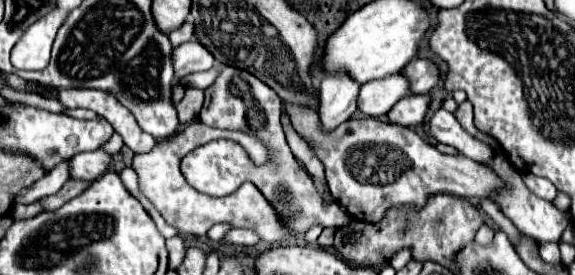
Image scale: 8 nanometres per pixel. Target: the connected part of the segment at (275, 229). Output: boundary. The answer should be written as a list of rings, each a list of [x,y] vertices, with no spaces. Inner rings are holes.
[[[195,120],[191,122],[185,130],[181,130],[177,136],[159,142],[149,154],[135,154],[133,158],[133,168],[139,174],[139,188],[141,192],[153,202],[153,206],[161,212],[161,216],[167,220],[167,224],[179,228],[181,234],[193,234],[193,236],[205,236],[207,230],[217,224],[217,222],[229,222],[235,228],[251,228],[255,230],[261,240],[275,244],[275,242],[283,242],[287,238],[297,238],[297,232],[291,232],[291,228],[281,220],[281,216],[277,216],[277,210],[273,206],[269,206],[269,200],[265,200],[265,196],[257,190],[255,184],[245,182],[237,192],[223,196],[223,198],[213,198],[213,196],[205,196],[201,192],[197,192],[195,188],[191,188],[187,184],[187,180],[183,178],[181,170],[179,170],[179,162],[185,154],[189,154],[193,148],[199,148],[211,140],[219,140],[219,138],[229,138],[229,140],[237,140],[251,156],[251,160],[255,164],[267,164],[269,162],[269,148],[265,146],[265,142],[259,142],[257,136],[253,134],[245,134],[245,132],[235,132],[235,130],[219,130],[219,128],[211,128],[205,126],[203,122]]]

